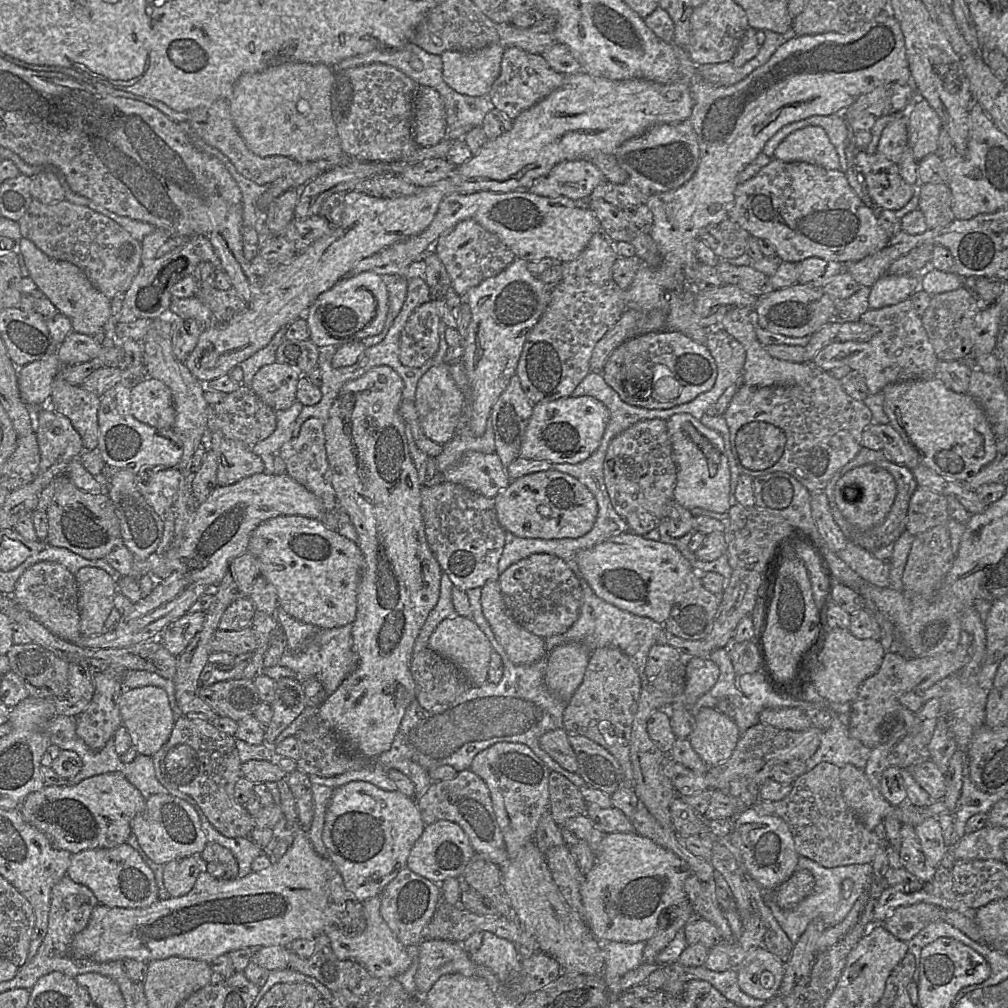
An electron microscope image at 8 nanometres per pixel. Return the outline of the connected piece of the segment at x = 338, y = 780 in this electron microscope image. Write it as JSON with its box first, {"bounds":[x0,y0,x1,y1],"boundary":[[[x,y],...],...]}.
{"bounds":[309,587,586,798],"boundary":[[[477,587],[469,589],[465,592],[467,593],[471,605],[471,618],[486,634],[491,642],[493,651],[497,652],[502,658],[503,675],[501,679],[498,682],[486,682],[481,686],[471,686],[465,692],[457,696],[453,701],[436,705],[431,709],[423,708],[416,698],[414,698],[406,708],[398,732],[396,733],[390,748],[374,758],[371,765],[367,765],[365,768],[360,770],[347,771],[334,777],[309,775],[309,779],[312,784],[324,785],[332,789],[336,789],[351,781],[360,780],[372,783],[385,791],[396,791],[397,787],[395,783],[388,778],[387,771],[389,769],[397,769],[413,782],[415,788],[415,798],[418,798],[426,792],[433,782],[429,776],[430,770],[442,765],[451,766],[457,772],[469,770],[473,758],[479,752],[498,742],[512,742],[521,743],[528,746],[551,771],[563,775],[577,787],[586,785],[582,777],[577,772],[569,772],[562,768],[541,749],[539,744],[539,740],[543,734],[563,727],[563,713],[569,702],[564,701],[555,695],[548,689],[545,683],[547,657],[545,656],[529,666],[516,665],[512,663],[508,659],[504,649],[495,639],[489,623],[483,615],[481,606],[482,588]]]}

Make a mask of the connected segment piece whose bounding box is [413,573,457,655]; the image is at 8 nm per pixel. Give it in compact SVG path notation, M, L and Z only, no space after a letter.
M442 573L438 602L420 629L413 645L413 655L428 646L428 640L431 634L444 619L457 614L451 597L453 587L448 576Z

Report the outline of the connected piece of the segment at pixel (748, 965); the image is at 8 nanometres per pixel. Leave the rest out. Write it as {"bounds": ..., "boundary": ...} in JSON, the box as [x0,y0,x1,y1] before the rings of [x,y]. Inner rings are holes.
{"bounds":[731,947,785,1001],"boundary":[[[756,947],[756,948],[753,948],[752,950],[749,950],[745,954],[743,959],[736,965],[736,967],[731,969],[735,969],[737,971],[738,984],[740,989],[744,993],[754,998],[765,1000],[765,1001],[769,1001],[774,997],[776,997],[783,980],[784,972],[785,972],[784,960],[779,959],[778,957],[776,957],[774,954],[772,954],[771,952],[769,952],[767,949],[763,947]]]}

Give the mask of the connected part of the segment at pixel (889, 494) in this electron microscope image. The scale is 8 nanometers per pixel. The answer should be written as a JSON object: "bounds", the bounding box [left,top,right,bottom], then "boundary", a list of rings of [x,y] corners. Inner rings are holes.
{"bounds":[835,464,897,531],"boundary":[[[867,464],[845,473],[836,483],[835,503],[844,518],[860,531],[880,524],[889,513],[897,494],[894,477],[875,464]]]}

